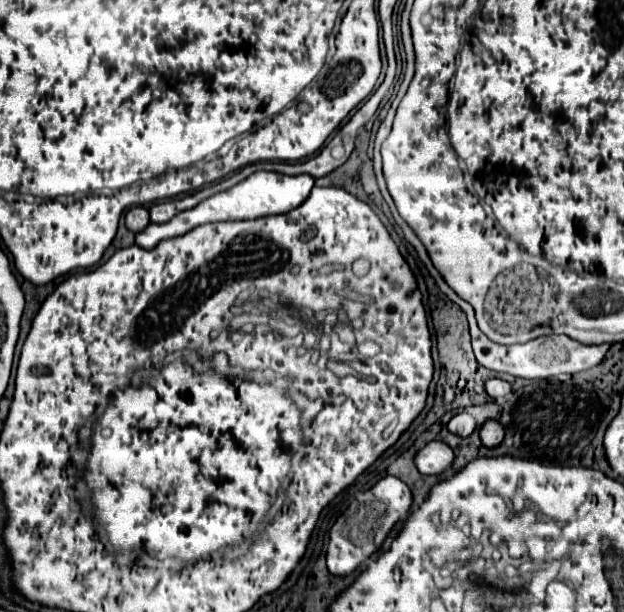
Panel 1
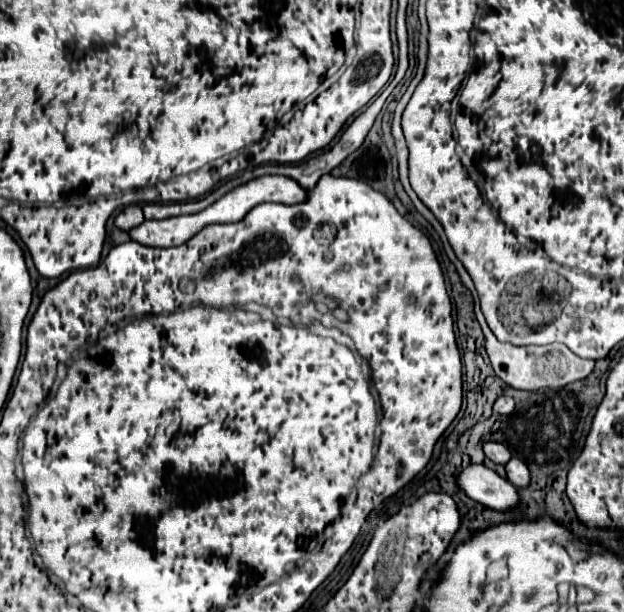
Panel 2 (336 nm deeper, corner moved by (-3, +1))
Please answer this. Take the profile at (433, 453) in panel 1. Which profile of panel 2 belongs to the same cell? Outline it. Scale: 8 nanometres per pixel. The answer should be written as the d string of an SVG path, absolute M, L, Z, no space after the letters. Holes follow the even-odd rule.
M471 464L469 468L465 468L459 474L457 484L469 498L497 512L507 512L519 506L521 502L517 488L509 480L501 478L497 472L479 464Z

